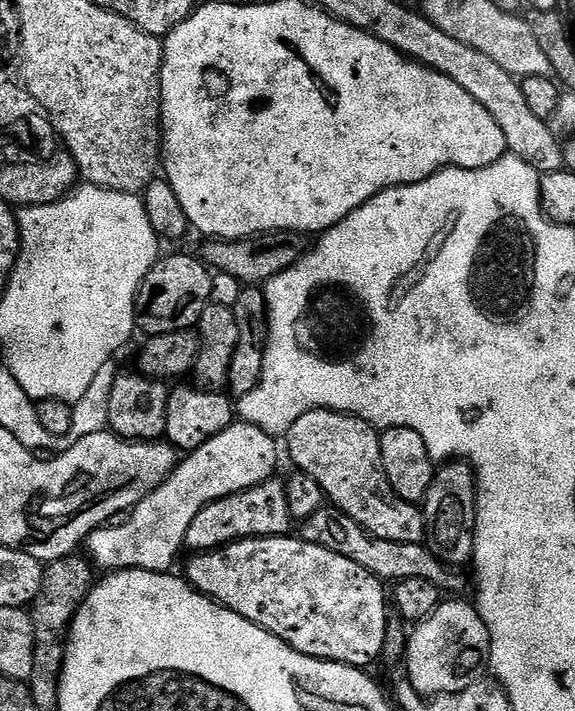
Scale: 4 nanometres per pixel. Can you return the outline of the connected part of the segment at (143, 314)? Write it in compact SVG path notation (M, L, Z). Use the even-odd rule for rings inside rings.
M161 255L153 268L146 274L146 278L140 283L140 289L136 295L136 327L145 337L158 334L170 334L178 330L192 330L197 327L206 310L206 306L212 300L212 286L214 276L207 263L203 259L195 260L192 256L168 256Z

